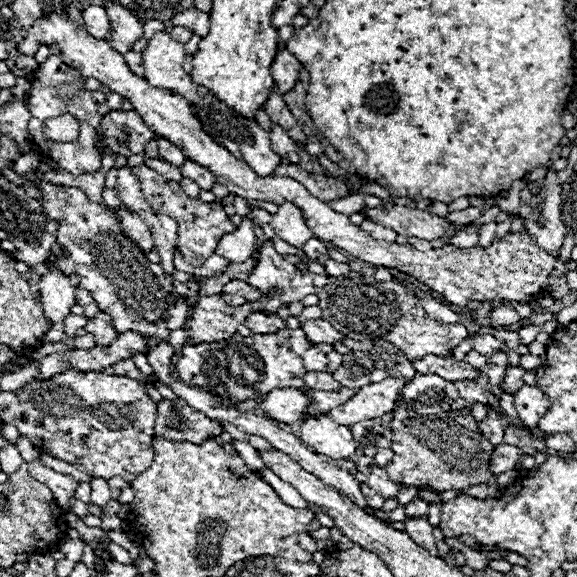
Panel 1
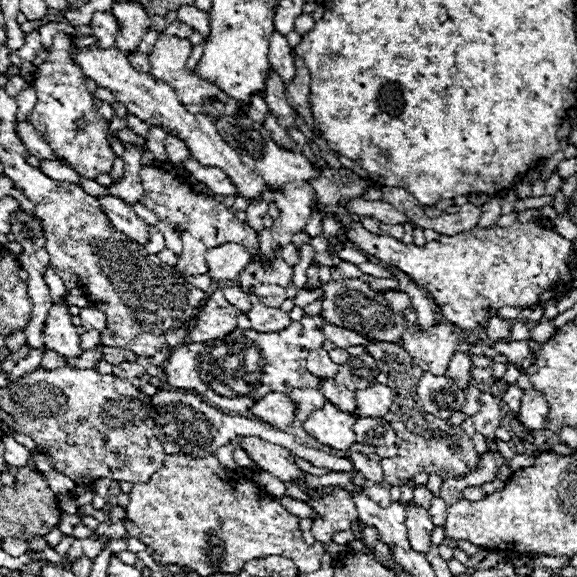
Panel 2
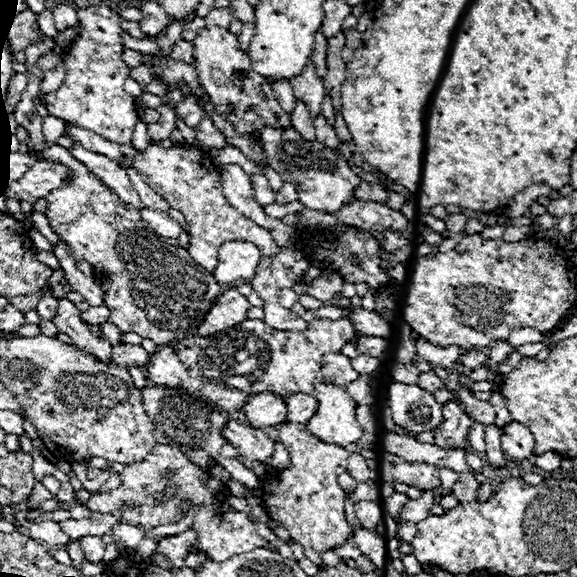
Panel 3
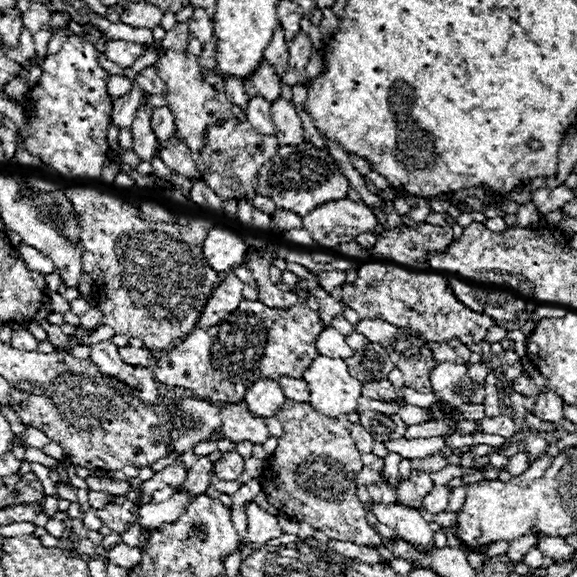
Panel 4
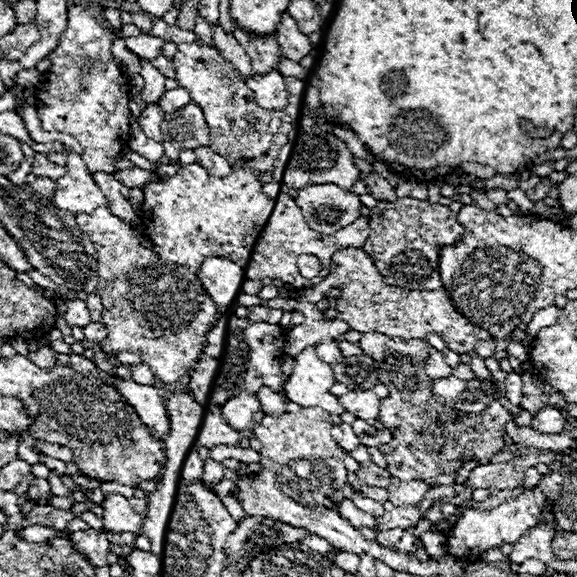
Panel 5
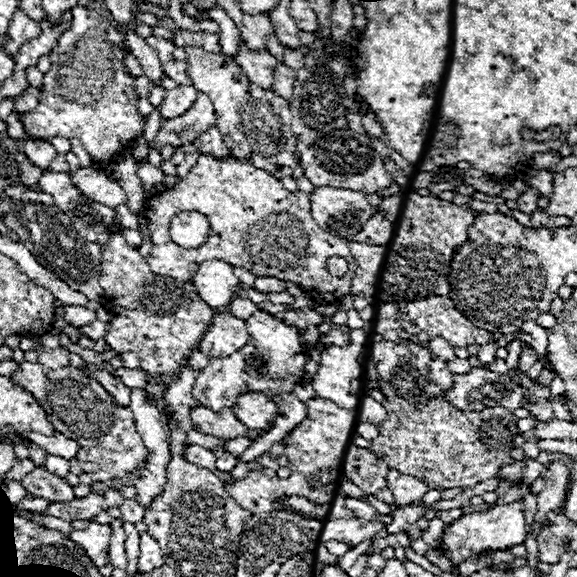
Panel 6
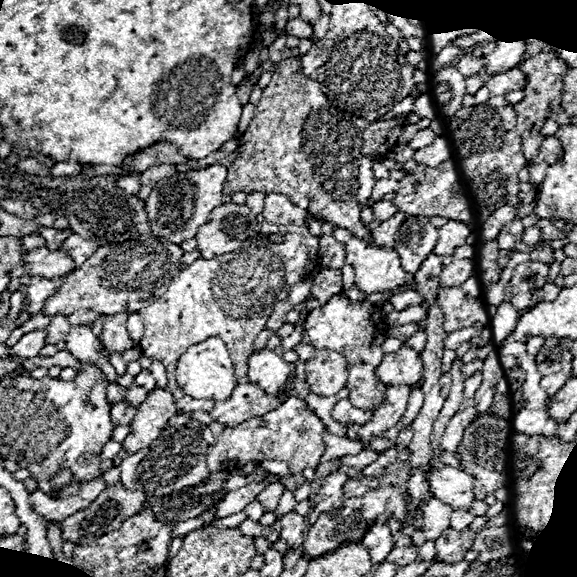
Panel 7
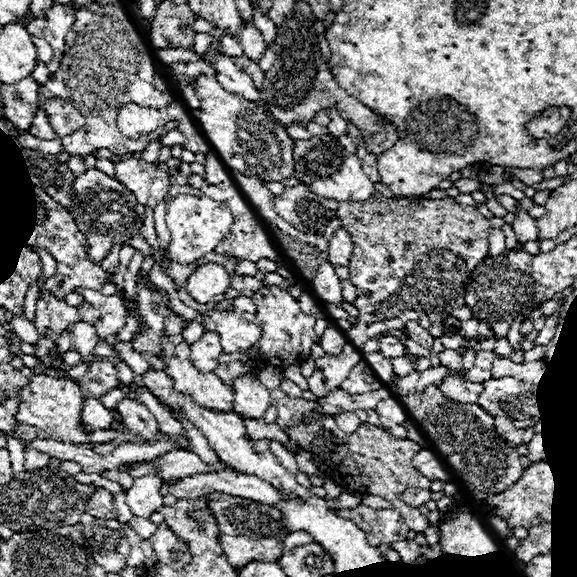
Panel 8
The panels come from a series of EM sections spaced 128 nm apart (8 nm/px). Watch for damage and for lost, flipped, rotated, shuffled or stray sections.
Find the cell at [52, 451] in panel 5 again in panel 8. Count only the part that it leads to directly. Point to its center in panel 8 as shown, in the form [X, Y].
[95, 415]

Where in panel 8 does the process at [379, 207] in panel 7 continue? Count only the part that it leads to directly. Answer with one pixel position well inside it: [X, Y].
[391, 346]

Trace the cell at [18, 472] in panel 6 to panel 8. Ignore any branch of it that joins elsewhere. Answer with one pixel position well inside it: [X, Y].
[35, 460]

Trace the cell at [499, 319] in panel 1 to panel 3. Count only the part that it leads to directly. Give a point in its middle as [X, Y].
[475, 359]

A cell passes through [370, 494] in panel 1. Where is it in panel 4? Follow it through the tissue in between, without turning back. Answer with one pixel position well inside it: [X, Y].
[382, 493]

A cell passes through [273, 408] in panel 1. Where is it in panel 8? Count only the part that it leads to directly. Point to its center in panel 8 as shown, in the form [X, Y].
[251, 398]

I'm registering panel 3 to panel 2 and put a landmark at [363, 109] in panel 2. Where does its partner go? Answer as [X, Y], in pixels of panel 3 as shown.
[396, 121]

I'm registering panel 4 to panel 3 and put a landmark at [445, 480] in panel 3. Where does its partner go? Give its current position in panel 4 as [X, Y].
[478, 452]

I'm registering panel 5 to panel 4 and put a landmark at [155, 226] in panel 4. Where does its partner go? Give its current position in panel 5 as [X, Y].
[156, 253]

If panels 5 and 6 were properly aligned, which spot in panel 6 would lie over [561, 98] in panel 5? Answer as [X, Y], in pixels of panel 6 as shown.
[559, 99]

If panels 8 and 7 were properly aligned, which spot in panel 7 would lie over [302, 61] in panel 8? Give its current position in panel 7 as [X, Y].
[75, 196]

